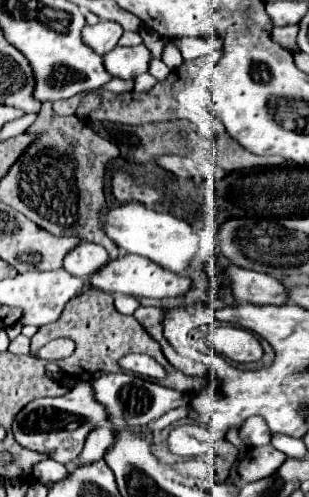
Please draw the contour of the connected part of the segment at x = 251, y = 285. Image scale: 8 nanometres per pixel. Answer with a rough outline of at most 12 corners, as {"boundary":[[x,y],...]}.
{"boundary":[[231,265],[235,299],[257,305],[287,303],[275,277]]}

